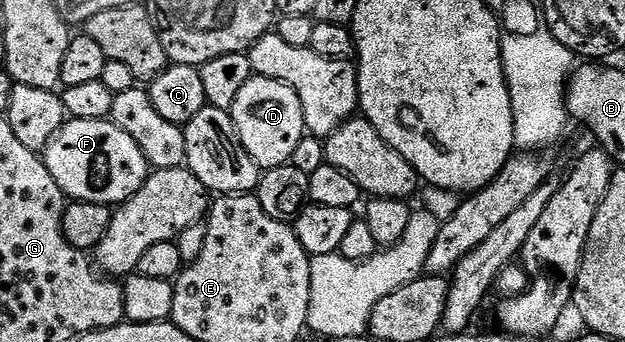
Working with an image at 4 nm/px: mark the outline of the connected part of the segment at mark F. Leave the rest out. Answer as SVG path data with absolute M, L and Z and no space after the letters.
M70 118L46 145L44 161L67 199L111 208L127 202L146 183L152 170L136 140L109 120Z

